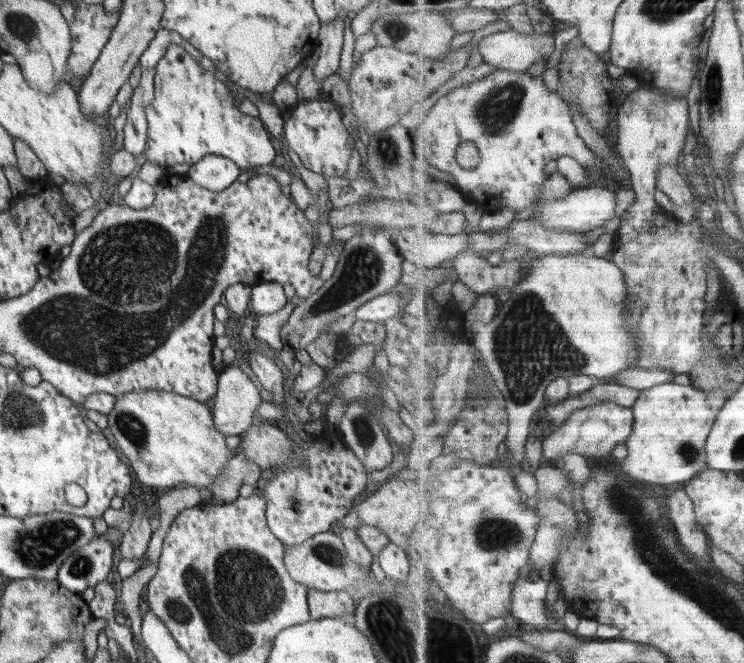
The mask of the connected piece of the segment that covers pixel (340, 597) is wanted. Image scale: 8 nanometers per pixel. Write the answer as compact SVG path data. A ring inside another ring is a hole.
M310 588L307 591L311 620L319 618L347 618L354 612L353 592L318 591Z

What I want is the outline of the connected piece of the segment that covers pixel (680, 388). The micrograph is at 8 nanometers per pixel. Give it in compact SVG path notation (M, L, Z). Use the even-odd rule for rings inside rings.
M672 382L643 390L634 406L637 428L627 443L629 453L622 461L623 470L647 485L688 484L710 467L708 442L728 401L728 389L707 391L693 383Z

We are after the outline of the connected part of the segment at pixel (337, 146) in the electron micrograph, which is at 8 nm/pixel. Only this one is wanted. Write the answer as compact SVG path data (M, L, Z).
M333 99L320 102L299 101L288 121L284 123L284 134L291 151L298 154L302 166L324 176L344 176L355 142L342 121L341 106Z

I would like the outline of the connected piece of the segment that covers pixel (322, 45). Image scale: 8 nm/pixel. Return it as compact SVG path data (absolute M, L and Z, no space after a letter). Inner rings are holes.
M337 16L327 23L321 23L317 40L321 55L313 66L313 73L316 80L323 81L339 68L340 54L342 54L342 46L344 46L344 22L342 19Z

